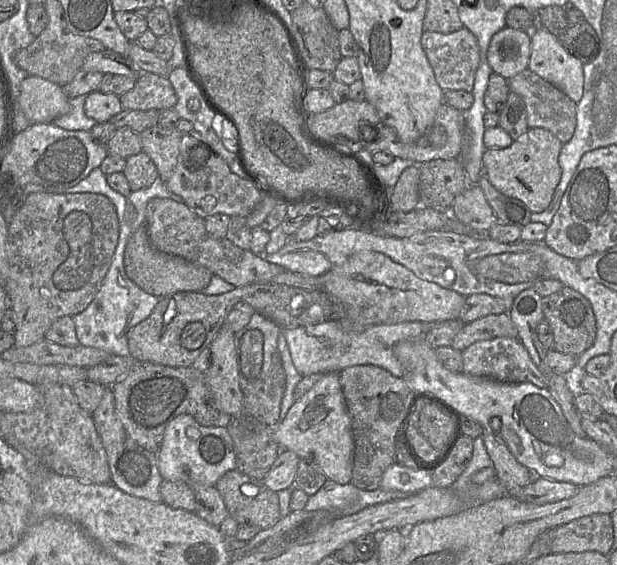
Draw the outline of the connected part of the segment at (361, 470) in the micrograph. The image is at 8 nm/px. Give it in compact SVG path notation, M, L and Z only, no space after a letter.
M374 365L347 367L339 372L339 377L354 442L350 483L373 491L380 487L384 471L395 462L396 431L417 396L402 378Z

